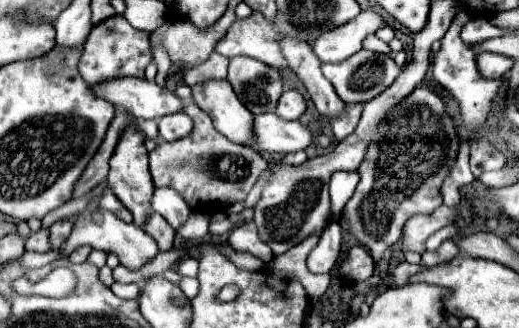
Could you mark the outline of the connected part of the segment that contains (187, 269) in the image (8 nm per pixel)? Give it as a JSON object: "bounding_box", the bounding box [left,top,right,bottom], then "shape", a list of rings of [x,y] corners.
{"bounding_box":[178,257,198,276],"shape":[[[185,257],[180,260],[178,272],[182,276],[197,276],[198,273],[198,260],[193,257]]]}

